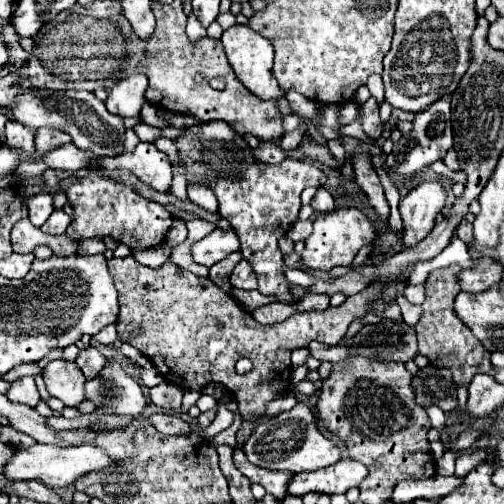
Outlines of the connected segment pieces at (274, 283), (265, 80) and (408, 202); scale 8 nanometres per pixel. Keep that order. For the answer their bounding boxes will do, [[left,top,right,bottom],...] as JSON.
[[174,122,328,304],[222,24,284,100],[400,180,446,246]]

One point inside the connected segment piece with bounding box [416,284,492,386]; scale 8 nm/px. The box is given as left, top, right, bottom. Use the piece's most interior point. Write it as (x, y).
(443, 339)

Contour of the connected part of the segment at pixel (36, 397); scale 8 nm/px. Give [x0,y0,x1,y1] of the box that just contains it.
[8,376,40,408]

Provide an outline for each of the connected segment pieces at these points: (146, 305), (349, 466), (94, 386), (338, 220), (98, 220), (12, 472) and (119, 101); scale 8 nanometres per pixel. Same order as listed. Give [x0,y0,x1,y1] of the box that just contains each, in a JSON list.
[[108,254,380,420],[288,458,368,496],[86,358,148,416],[302,208,374,272],[64,172,174,252],[4,442,116,488],[106,74,148,118]]

